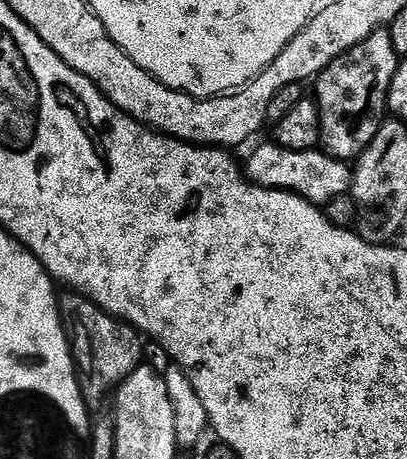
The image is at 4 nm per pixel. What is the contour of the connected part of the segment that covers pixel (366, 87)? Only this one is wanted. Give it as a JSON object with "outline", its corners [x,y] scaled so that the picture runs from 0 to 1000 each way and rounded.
{"outline":[[[916,85],[904,92],[902,105],[907,105],[907,115],[916,124],[897,124],[894,105],[887,102],[855,107],[843,122],[821,124],[774,170],[774,183],[779,183],[774,227],[789,270],[784,316],[796,331],[830,353],[857,349],[857,353],[865,353],[889,331],[902,307],[902,290],[887,283],[887,270],[894,268],[897,253],[907,246],[907,227],[916,220],[916,183],[926,176],[926,148],[936,142],[934,129],[926,126],[936,115],[936,98],[926,92],[926,85]]]}

